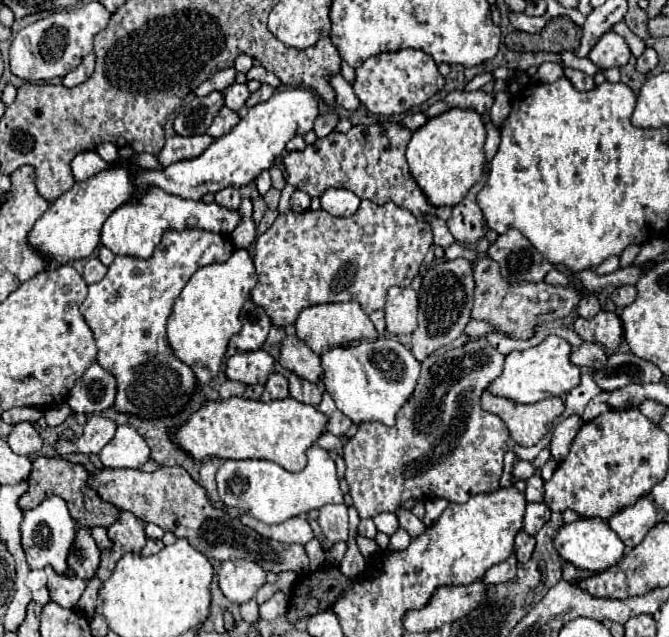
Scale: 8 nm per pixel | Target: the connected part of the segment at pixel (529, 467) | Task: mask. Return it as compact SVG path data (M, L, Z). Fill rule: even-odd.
M516 461L514 471L512 471L512 477L514 477L514 481L518 481L518 479L524 479L526 481L534 473L536 473L536 469L534 469L534 465L530 461Z

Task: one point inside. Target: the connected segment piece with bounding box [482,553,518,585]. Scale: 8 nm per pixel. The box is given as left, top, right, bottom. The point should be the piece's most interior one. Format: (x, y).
(504, 571)

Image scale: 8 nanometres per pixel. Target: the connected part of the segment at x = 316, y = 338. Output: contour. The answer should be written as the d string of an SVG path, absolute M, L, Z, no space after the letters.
M346 301L346 303L322 303L322 305L310 305L304 307L296 319L296 335L314 351L322 353L328 345L344 345L354 339L374 339L378 337L372 321L362 311L358 301Z

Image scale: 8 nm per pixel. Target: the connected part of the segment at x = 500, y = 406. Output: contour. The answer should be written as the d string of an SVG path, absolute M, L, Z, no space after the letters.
M484 391L482 409L498 415L506 423L510 437L518 445L532 447L552 429L554 419L562 413L562 399L548 397L538 403L520 405L510 399L496 397L490 391Z

